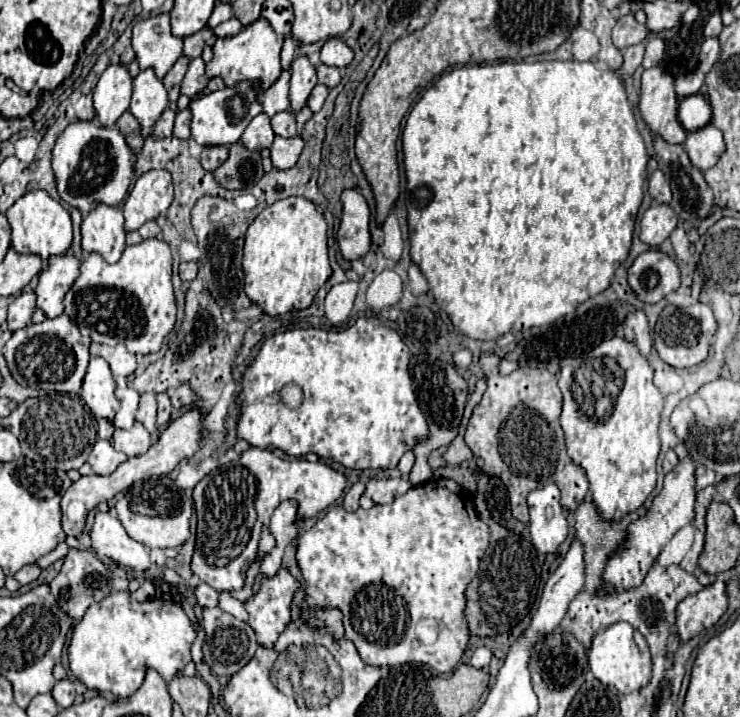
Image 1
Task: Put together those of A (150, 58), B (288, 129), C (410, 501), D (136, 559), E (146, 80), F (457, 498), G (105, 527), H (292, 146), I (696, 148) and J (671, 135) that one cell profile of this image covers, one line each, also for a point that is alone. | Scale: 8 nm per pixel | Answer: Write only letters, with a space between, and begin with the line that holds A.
A
B
C F
D G
E
H
I
J

